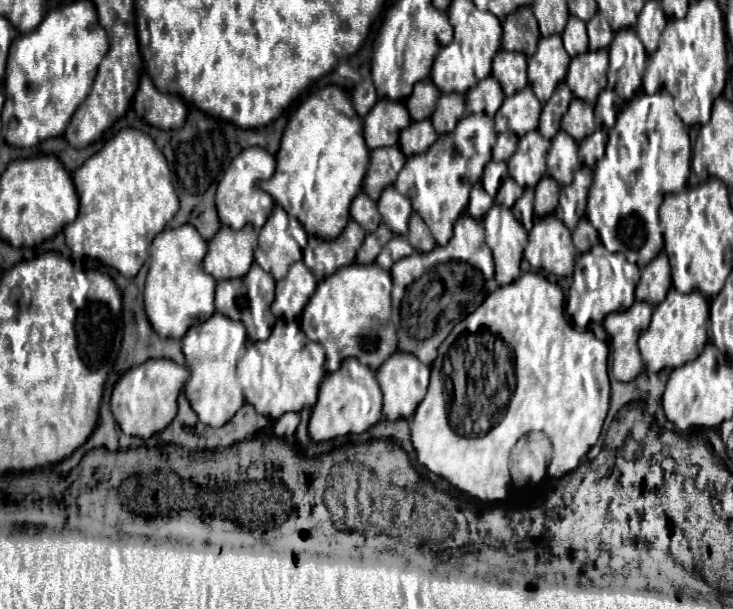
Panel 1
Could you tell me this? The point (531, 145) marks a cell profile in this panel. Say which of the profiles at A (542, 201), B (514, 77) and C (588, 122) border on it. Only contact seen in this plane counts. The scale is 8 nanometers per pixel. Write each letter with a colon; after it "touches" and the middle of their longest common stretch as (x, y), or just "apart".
A: touches (539, 180)
B: apart
C: apart

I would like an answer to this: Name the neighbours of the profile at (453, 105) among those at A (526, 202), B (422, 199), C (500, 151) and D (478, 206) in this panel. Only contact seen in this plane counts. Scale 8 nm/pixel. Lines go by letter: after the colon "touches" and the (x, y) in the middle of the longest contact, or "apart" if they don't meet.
A: apart
B: touches (454, 127)
C: apart
D: apart

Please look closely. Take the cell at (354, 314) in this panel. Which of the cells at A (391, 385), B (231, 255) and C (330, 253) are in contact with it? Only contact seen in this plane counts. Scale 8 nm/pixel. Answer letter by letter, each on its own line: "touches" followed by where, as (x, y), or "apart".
A: touches (385, 360)
B: apart
C: touches (335, 271)

